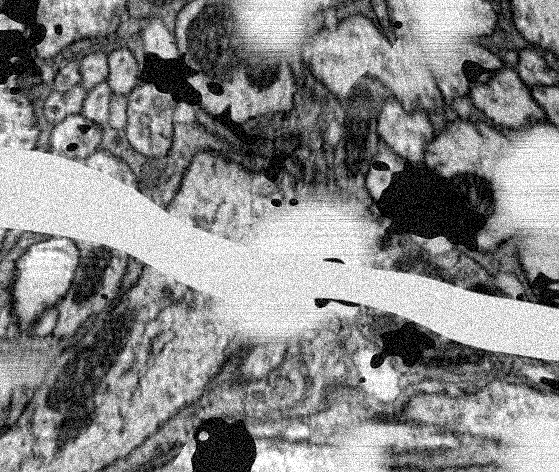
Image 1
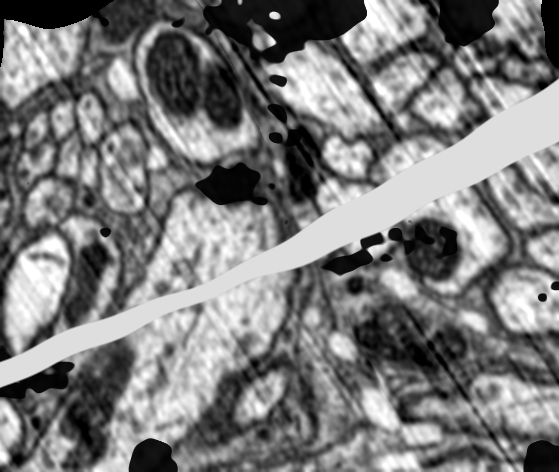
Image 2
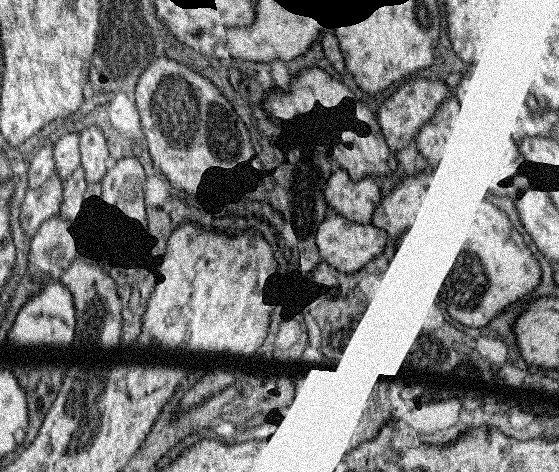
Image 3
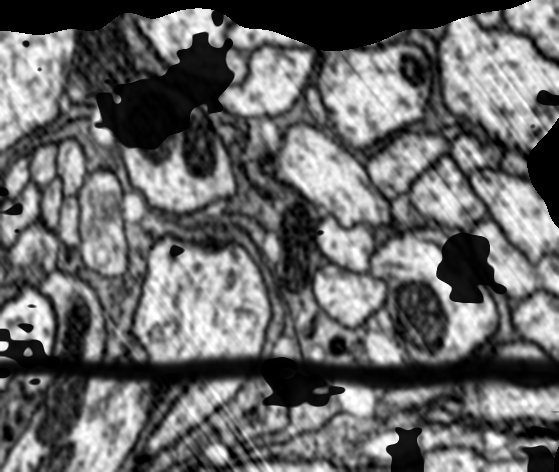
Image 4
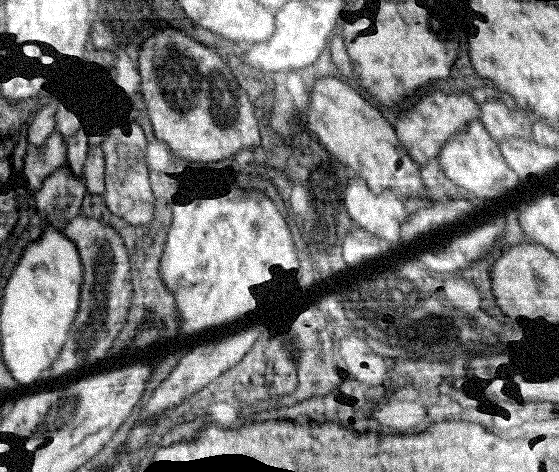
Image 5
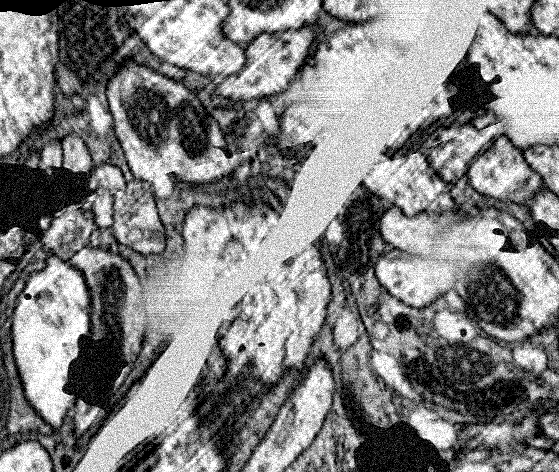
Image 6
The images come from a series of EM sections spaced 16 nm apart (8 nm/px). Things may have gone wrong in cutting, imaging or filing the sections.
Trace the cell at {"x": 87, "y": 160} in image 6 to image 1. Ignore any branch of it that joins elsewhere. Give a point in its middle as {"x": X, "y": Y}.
{"x": 124, "y": 67}

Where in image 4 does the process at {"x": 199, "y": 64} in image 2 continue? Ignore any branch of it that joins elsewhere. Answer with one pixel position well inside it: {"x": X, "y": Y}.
{"x": 171, "y": 153}

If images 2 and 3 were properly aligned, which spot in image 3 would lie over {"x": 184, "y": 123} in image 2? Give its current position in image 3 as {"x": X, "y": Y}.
{"x": 184, "y": 158}

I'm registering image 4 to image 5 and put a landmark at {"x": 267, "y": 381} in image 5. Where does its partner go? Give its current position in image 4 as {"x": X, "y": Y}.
{"x": 261, "y": 418}

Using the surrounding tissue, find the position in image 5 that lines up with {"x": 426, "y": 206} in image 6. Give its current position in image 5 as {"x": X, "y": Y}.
{"x": 395, "y": 185}

